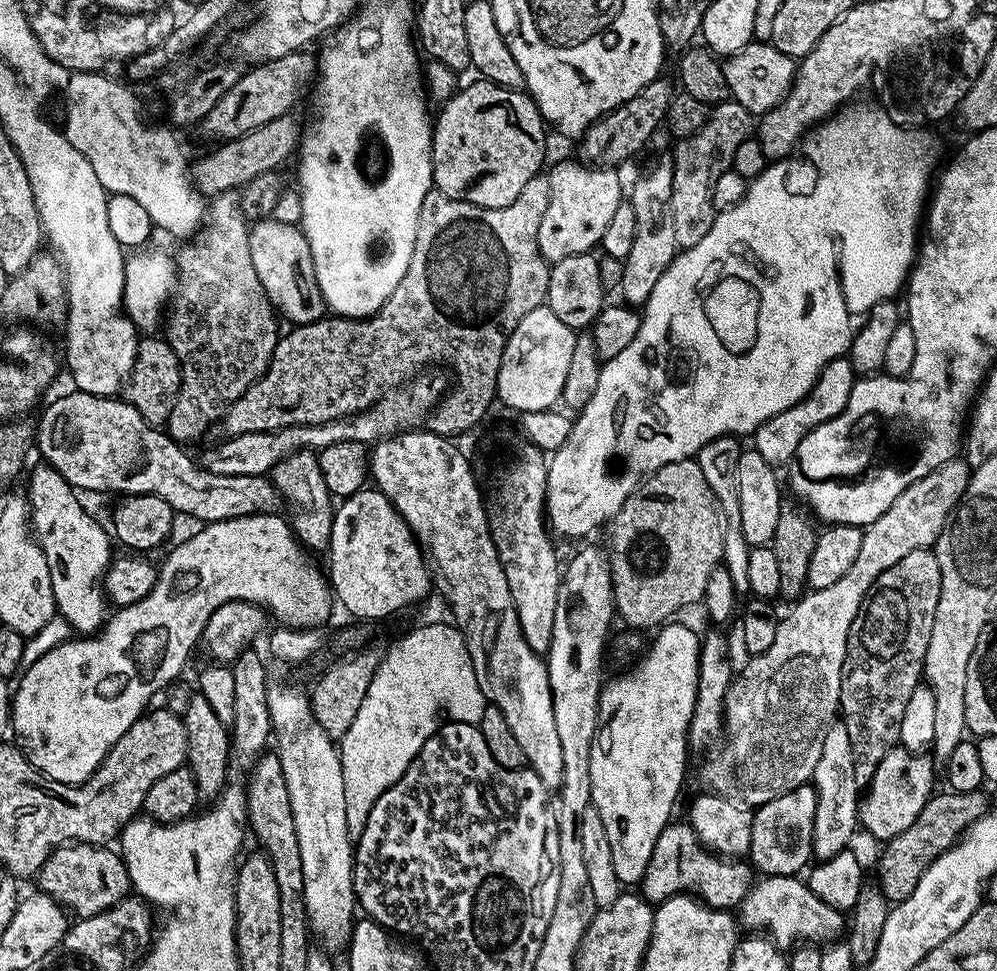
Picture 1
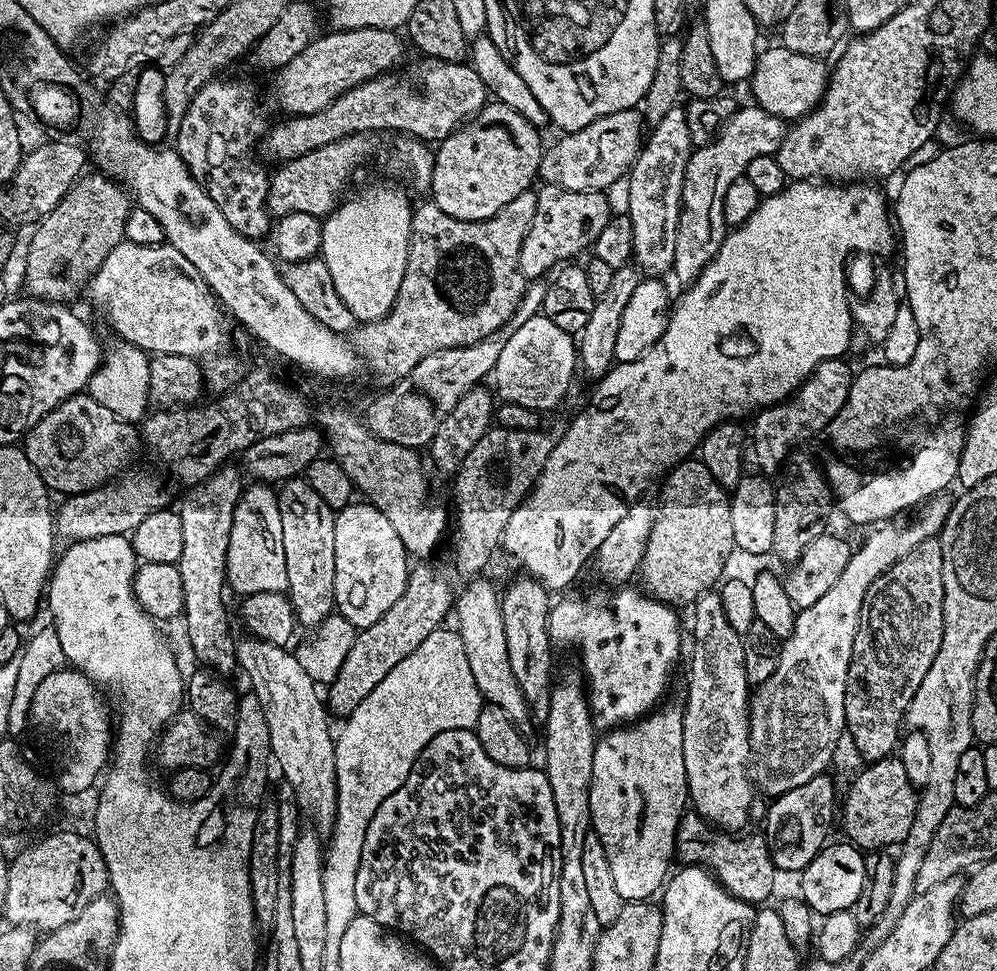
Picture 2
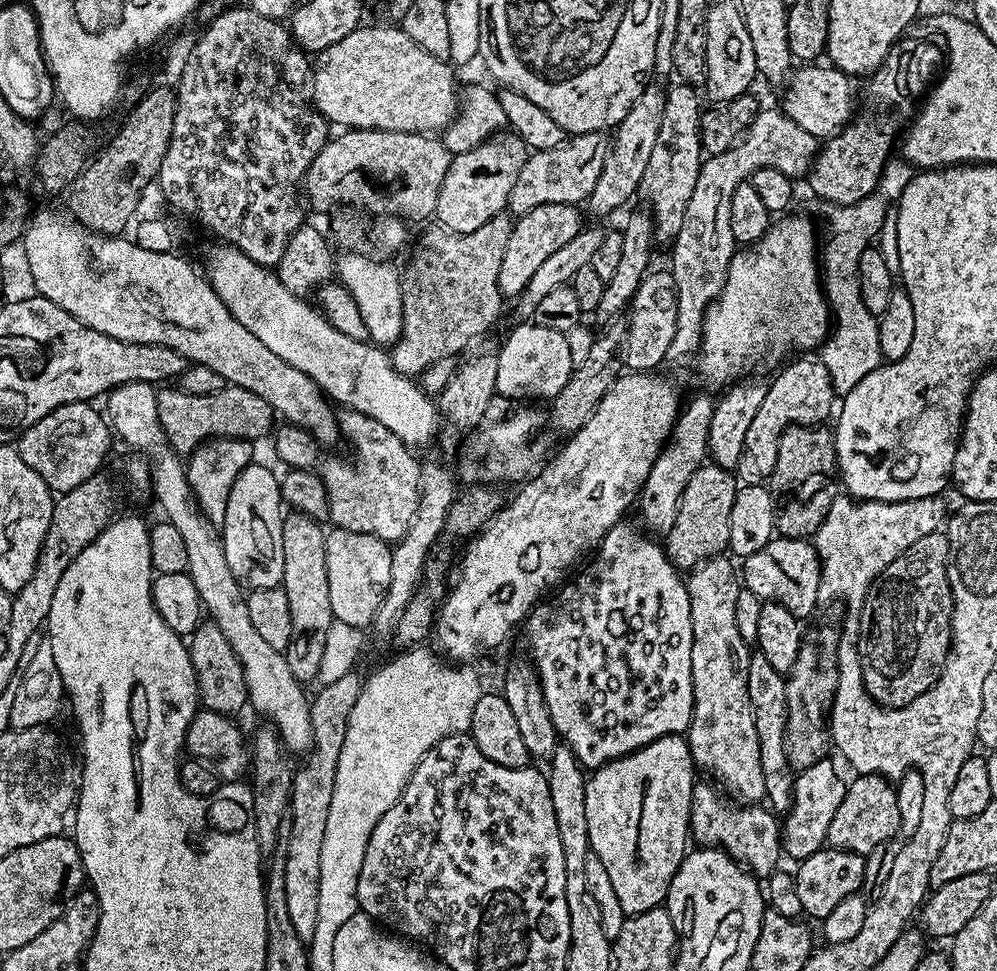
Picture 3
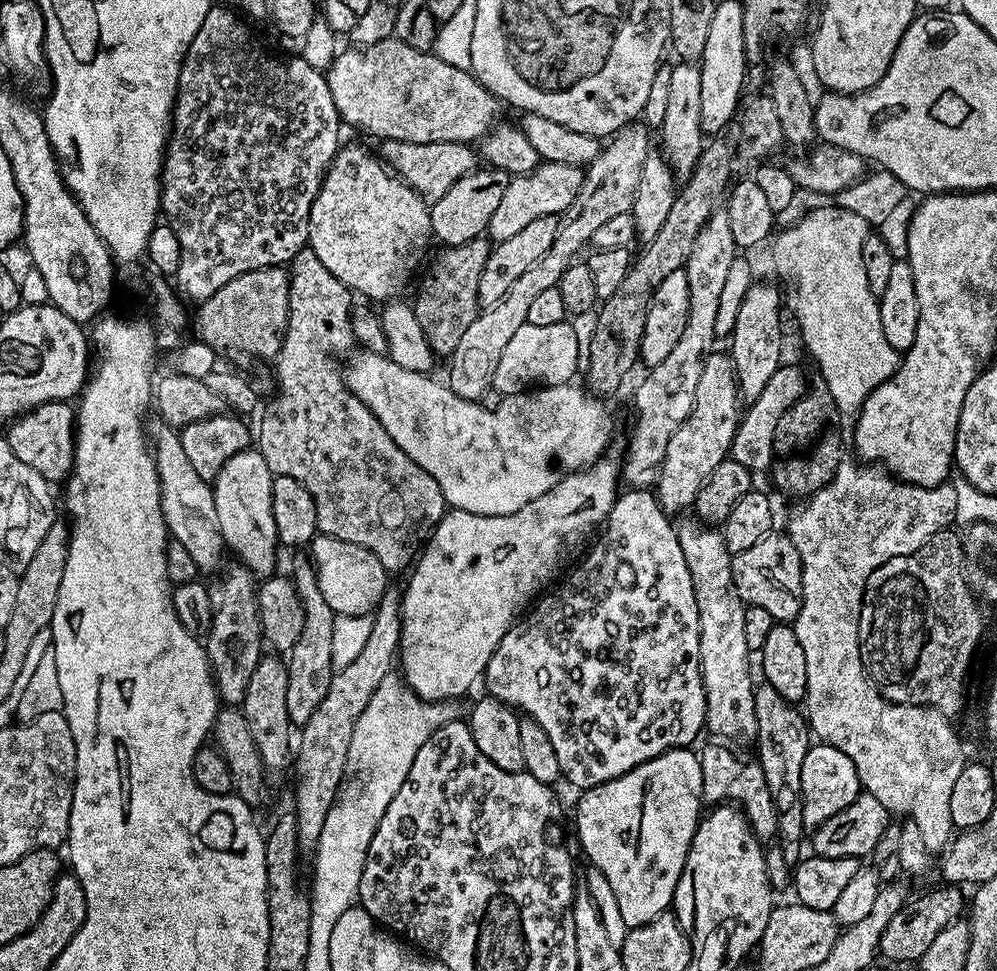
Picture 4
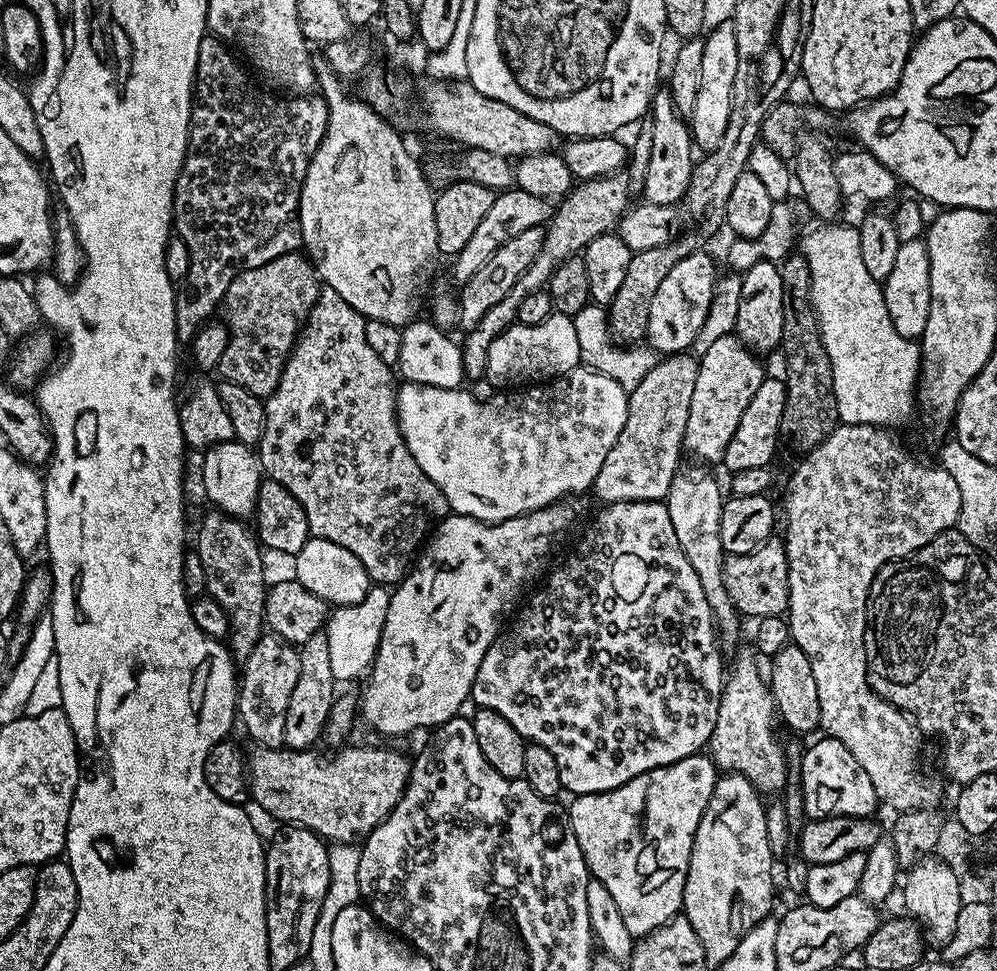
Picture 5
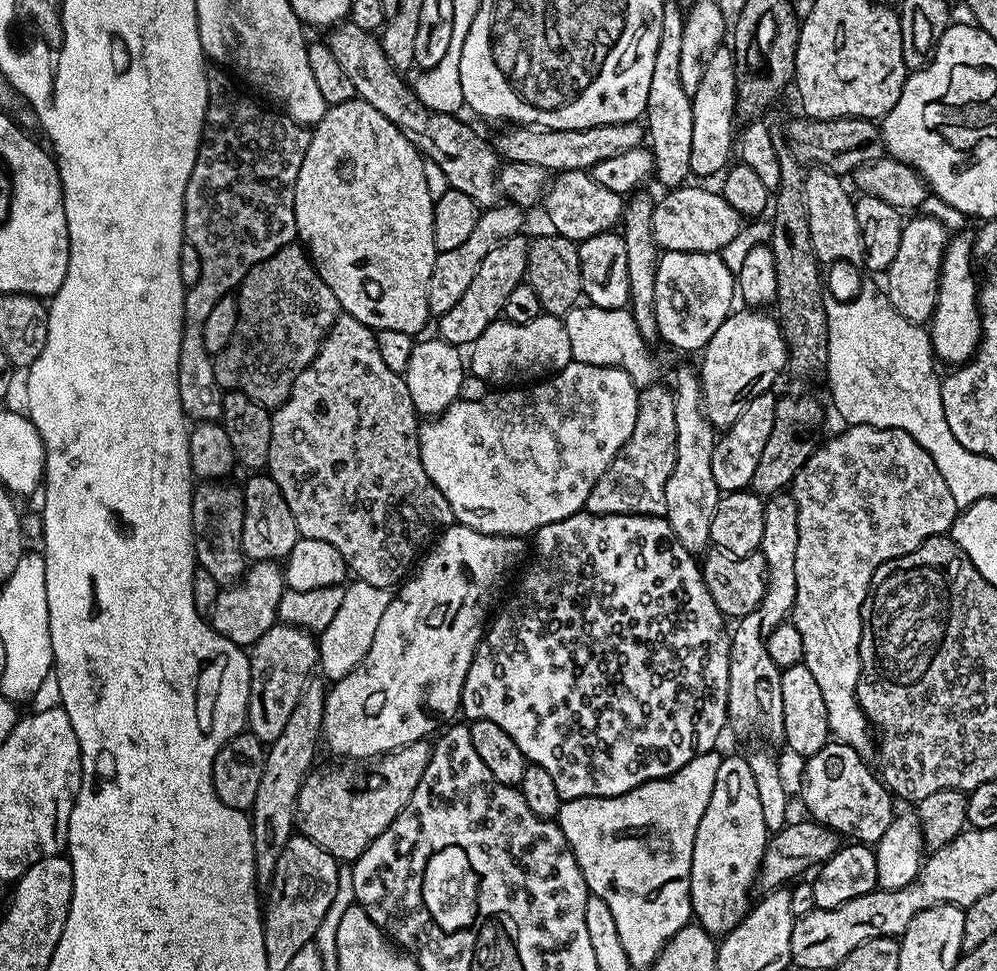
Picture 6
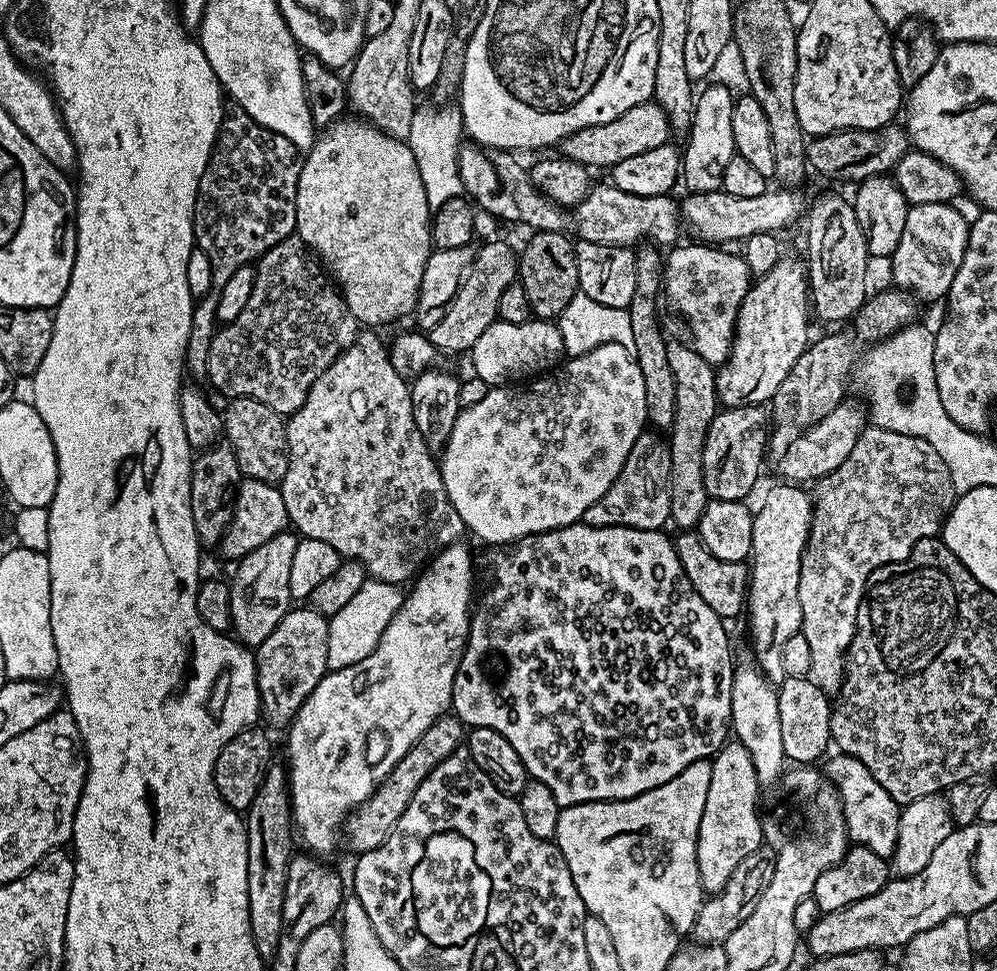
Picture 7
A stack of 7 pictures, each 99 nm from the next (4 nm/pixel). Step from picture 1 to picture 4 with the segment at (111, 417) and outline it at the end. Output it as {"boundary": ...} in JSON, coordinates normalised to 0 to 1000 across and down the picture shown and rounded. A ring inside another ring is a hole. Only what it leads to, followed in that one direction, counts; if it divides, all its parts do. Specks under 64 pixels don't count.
{"boundary":[[[52,412],[23,428],[17,428],[11,434],[6,452],[10,463],[15,470],[26,476],[30,484],[38,484],[42,492],[49,496],[63,495],[72,484],[74,468],[76,467],[76,439],[74,436],[74,420],[71,415],[63,412]]]}

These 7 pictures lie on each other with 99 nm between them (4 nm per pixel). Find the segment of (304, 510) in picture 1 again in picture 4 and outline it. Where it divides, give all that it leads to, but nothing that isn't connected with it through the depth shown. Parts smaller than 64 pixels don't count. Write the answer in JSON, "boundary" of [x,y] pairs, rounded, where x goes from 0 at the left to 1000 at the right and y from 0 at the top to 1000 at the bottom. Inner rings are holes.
{"boundary":[[[305,575],[294,583],[291,588],[293,602],[299,608],[299,616],[303,620],[305,640],[303,641],[303,653],[299,653],[299,661],[287,674],[289,686],[289,701],[287,702],[287,735],[294,748],[304,748],[311,744],[311,735],[319,731],[327,711],[331,711],[334,688],[335,641],[338,634],[335,628],[331,628],[327,615],[319,604],[317,583],[312,576]]]}

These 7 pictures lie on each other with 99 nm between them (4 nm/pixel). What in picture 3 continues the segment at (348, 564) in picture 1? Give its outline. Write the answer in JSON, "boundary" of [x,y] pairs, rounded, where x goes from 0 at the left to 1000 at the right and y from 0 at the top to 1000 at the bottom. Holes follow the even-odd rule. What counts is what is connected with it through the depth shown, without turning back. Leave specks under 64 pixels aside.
{"boundary":[[[334,543],[327,551],[327,591],[331,595],[331,628],[336,637],[365,649],[372,644],[391,604],[393,564],[375,550]]]}

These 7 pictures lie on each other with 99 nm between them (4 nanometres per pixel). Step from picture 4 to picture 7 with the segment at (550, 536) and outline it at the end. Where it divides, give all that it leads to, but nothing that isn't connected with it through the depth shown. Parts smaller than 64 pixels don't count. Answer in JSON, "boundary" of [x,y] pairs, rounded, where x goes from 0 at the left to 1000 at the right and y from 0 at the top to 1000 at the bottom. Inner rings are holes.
{"boundary":[[[465,558],[455,559],[450,564],[445,564],[438,568],[429,578],[424,588],[420,590],[416,600],[412,602],[412,606],[414,605],[413,611],[410,609],[406,613],[402,626],[395,632],[394,639],[390,644],[387,645],[387,649],[383,653],[376,669],[369,677],[363,678],[361,682],[347,686],[346,689],[327,693],[323,698],[323,702],[319,702],[319,706],[315,706],[315,711],[307,719],[307,723],[303,723],[303,727],[299,731],[297,738],[293,740],[292,746],[288,747],[289,783],[287,782],[287,790],[289,792],[289,809],[293,822],[293,847],[300,856],[301,853],[305,856],[305,869],[309,872],[306,874],[310,878],[325,880],[321,877],[333,877],[336,875],[337,868],[342,868],[343,852],[348,846],[350,836],[354,832],[358,832],[363,826],[367,826],[375,818],[377,811],[393,796],[395,789],[399,789],[399,785],[408,777],[411,768],[415,768],[415,764],[419,764],[421,757],[427,752],[431,752],[431,748],[439,738],[446,736],[452,730],[455,698],[459,694],[459,686],[463,682],[463,674],[469,660],[471,631],[475,626],[473,600],[476,597],[477,585],[473,582],[473,568],[465,561]]]}

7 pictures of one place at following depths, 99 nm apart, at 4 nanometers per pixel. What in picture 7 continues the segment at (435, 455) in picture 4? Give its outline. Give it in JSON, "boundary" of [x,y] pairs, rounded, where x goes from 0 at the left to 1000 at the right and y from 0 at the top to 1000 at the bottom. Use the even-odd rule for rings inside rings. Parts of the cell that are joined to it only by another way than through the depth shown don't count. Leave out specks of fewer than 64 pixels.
{"boundary":[[[605,354],[583,367],[567,370],[553,385],[535,389],[521,398],[490,399],[487,410],[484,410],[483,414],[478,414],[470,420],[462,419],[459,430],[455,435],[455,443],[445,456],[443,462],[445,471],[442,469],[439,477],[449,515],[455,521],[455,525],[459,525],[466,545],[489,560],[497,560],[493,562],[510,562],[523,556],[525,552],[567,544],[585,537],[588,525],[592,525],[592,521],[596,521],[602,516],[604,509],[608,509],[608,505],[616,501],[616,492],[624,488],[624,480],[628,480],[628,472],[632,472],[632,463],[636,463],[636,455],[640,455],[650,436],[647,390],[635,364],[619,354]]]}

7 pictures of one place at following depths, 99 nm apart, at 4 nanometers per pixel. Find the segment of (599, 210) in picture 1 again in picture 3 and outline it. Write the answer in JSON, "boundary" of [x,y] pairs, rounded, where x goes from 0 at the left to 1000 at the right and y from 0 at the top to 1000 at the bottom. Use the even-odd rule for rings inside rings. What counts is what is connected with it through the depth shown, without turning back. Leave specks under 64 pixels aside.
{"boundary":[[[545,210],[536,212],[536,216],[525,219],[515,230],[512,249],[508,249],[508,262],[504,266],[504,278],[499,280],[499,295],[507,307],[521,306],[522,300],[536,286],[540,274],[556,262],[563,253],[568,253],[576,241],[587,234],[588,227],[582,223],[583,215],[576,210]]]}

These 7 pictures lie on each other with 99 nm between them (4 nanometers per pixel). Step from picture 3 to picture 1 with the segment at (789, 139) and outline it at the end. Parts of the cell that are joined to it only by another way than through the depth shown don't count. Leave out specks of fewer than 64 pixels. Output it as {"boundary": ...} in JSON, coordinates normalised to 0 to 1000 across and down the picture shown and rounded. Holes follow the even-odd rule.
{"boundary":[[[731,101],[726,106],[717,108],[713,112],[709,126],[695,140],[687,140],[681,145],[678,157],[673,158],[674,174],[676,175],[676,200],[672,200],[672,220],[676,220],[676,245],[679,256],[685,257],[692,253],[700,253],[705,243],[712,238],[718,218],[714,213],[714,197],[716,187],[724,183],[726,177],[731,176],[736,163],[736,154],[744,150],[744,146],[751,143],[756,136],[756,120],[747,111]]]}

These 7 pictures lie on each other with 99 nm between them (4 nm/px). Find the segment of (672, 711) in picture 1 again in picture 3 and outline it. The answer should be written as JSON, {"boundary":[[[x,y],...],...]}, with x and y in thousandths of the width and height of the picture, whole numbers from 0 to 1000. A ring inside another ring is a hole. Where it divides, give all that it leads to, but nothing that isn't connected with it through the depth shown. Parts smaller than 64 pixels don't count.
{"boundary":[[[675,756],[621,779],[589,800],[588,855],[592,863],[592,876],[600,880],[600,885],[604,887],[627,944],[661,935],[670,926],[672,908],[692,873],[690,843],[696,806],[694,795],[696,788],[689,761],[685,757]]]}

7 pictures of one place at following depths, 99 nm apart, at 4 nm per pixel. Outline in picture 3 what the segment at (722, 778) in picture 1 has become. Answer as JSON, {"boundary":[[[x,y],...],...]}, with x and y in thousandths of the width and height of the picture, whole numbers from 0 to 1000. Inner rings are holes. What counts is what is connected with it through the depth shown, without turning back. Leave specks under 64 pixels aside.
{"boundary":[[[826,647],[822,651],[822,664],[808,661],[802,667],[800,678],[794,691],[788,696],[788,723],[790,724],[790,743],[788,744],[788,777],[790,788],[796,793],[805,793],[816,789],[816,785],[827,782],[829,770],[832,770],[830,756],[830,738],[828,736],[835,716],[839,714],[839,669],[841,651],[835,647]]]}

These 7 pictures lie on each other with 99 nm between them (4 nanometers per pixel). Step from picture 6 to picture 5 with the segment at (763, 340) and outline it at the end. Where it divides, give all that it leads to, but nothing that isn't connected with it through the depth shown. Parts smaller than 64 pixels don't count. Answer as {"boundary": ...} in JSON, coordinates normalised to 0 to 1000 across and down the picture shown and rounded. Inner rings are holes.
{"boundary":[[[737,344],[722,346],[701,368],[700,393],[696,393],[696,410],[692,410],[692,430],[688,430],[688,447],[686,461],[694,464],[707,479],[721,479],[728,468],[728,459],[732,451],[736,451],[736,443],[740,443],[740,435],[744,435],[744,426],[748,418],[752,418],[752,410],[764,398],[768,383],[762,376],[763,368],[742,350]]]}

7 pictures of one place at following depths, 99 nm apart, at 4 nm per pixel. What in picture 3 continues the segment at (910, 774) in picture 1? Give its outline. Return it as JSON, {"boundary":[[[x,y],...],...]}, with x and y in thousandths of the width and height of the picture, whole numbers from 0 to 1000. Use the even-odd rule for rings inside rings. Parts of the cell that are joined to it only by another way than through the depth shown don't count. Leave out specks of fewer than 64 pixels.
{"boundary":[[[869,797],[858,802],[848,811],[845,830],[841,830],[837,847],[832,847],[829,868],[836,873],[868,880],[902,858],[901,822],[898,811],[887,799]]]}

